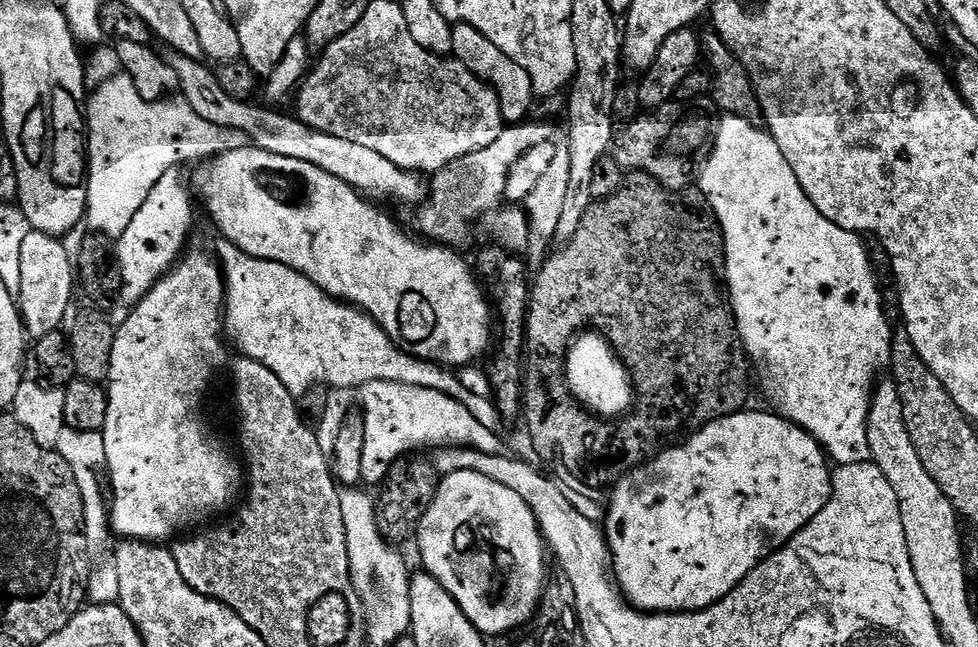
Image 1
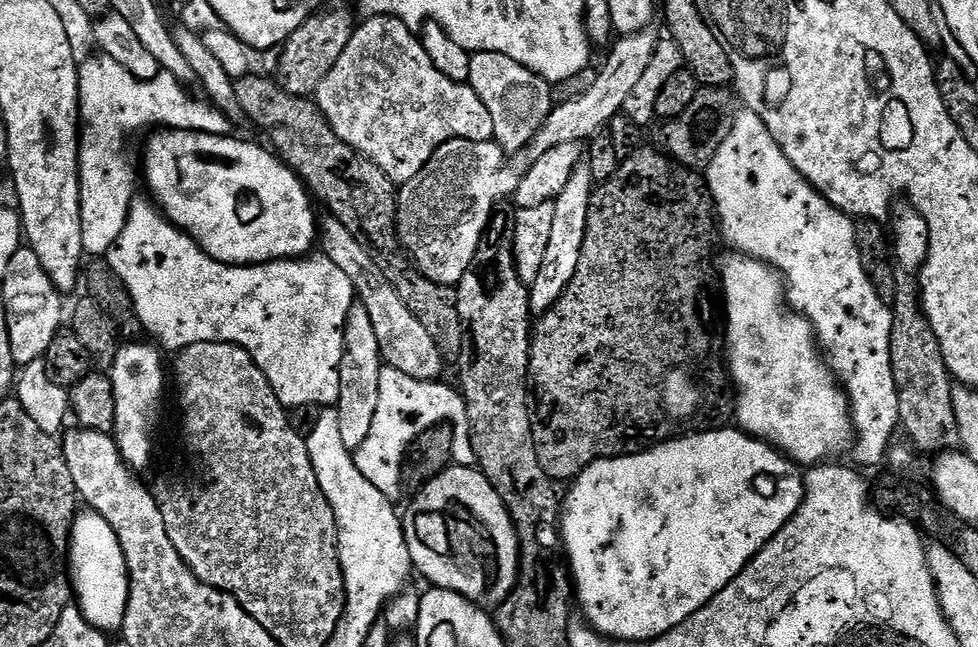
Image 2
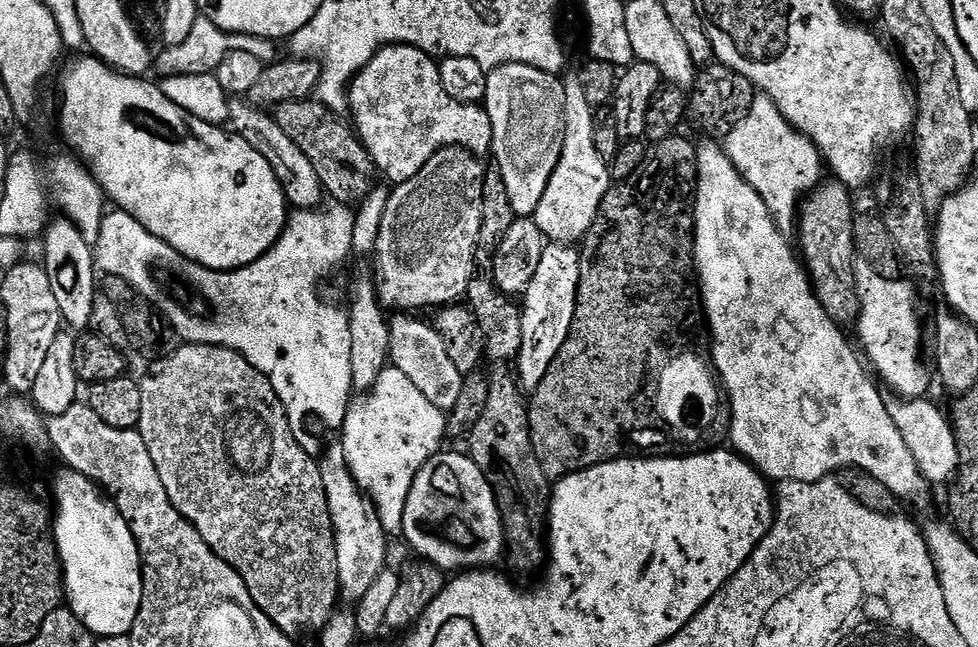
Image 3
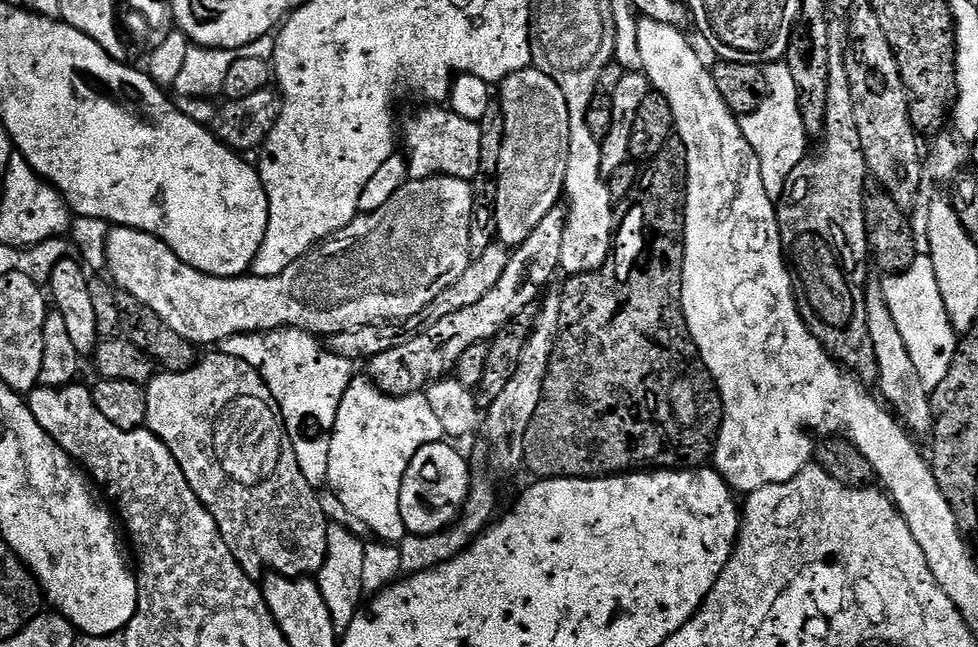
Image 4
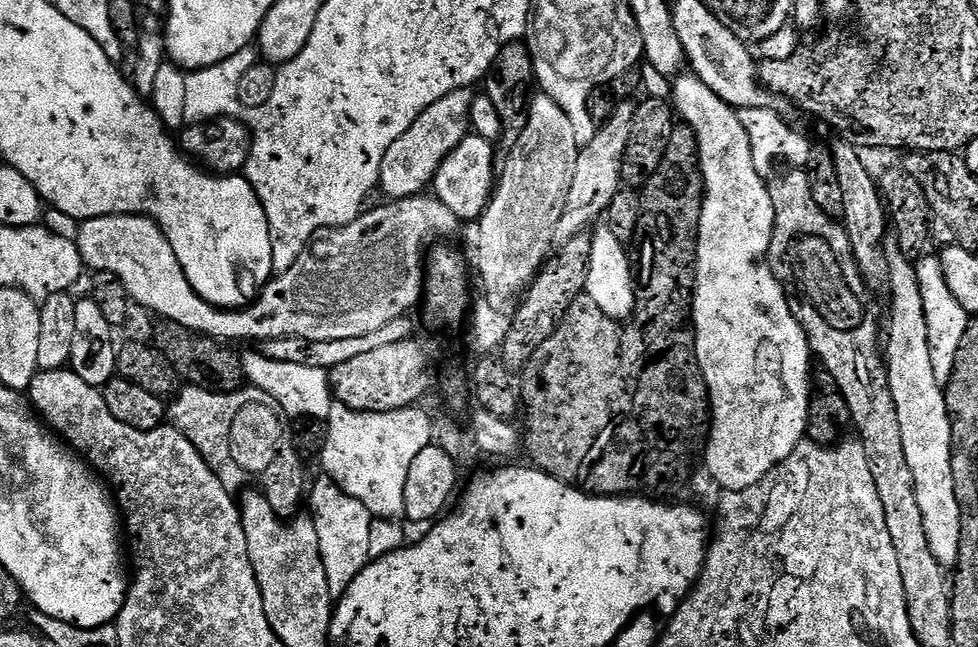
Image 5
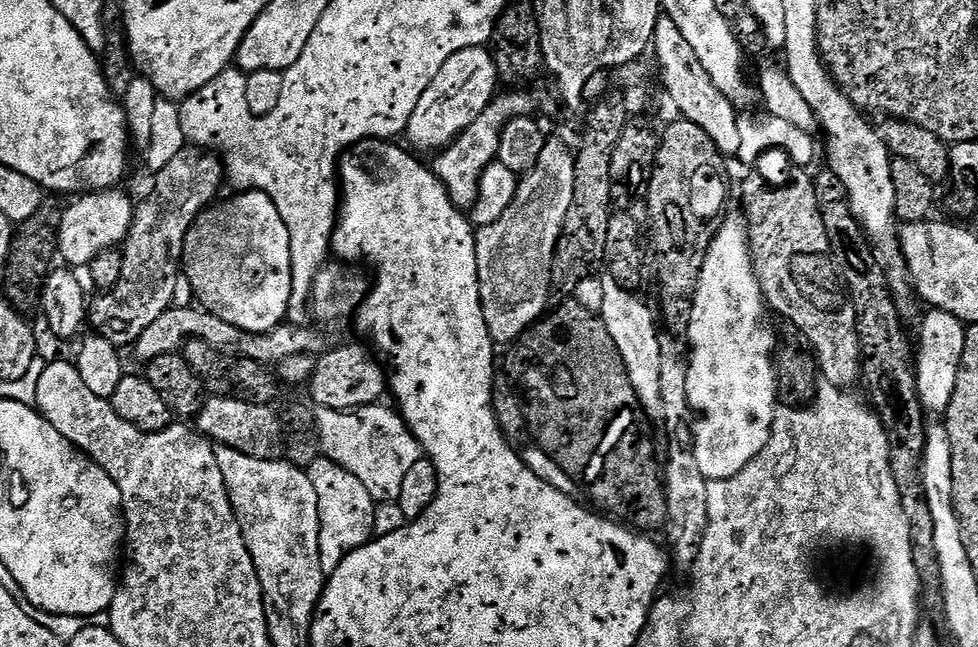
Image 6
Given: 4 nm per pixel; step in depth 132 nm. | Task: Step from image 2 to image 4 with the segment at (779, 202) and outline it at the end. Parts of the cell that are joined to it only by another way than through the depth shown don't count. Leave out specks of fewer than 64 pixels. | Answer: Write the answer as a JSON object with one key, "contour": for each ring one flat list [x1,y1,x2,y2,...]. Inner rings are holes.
{"contour":[[787,61,765,65,762,79,767,95,749,116,741,116,739,121,746,142,750,142,750,146,758,154,766,190,776,194,781,191,790,170,794,170,794,166,798,166,798,162,802,162,804,157,809,155,810,137,802,122,798,86,794,82,794,74,790,74],[917,255,915,262,900,273,898,278,888,278,885,281,882,284,884,301,898,326,902,342,906,344,910,362,916,368,916,379,921,389,930,394,938,386,938,382,946,378,958,347,958,335,947,316,930,256]]}

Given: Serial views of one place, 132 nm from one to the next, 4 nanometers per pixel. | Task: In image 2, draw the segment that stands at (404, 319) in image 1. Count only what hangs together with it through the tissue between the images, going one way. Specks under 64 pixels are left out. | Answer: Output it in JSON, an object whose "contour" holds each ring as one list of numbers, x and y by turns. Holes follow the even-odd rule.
{"contour":[[177,128,167,130,156,130,151,133,148,145,144,148,144,168,142,164,142,180,148,183,151,199,157,208,164,213,164,217,171,224,181,228,187,236,191,236,194,242,210,258,214,258,222,266,251,266,253,264,267,264,273,260,295,260,304,258,313,251,318,240,318,212,312,209,314,205,313,197,307,188,304,187,303,180,280,159,279,155,273,154,267,147,259,148,256,144,251,144,248,140,235,140,235,135,211,136,205,132,187,132]]}

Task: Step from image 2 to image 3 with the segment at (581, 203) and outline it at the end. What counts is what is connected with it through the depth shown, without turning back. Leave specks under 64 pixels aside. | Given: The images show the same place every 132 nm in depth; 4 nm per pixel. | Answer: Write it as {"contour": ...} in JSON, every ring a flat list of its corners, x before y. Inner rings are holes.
{"contour":[[549,243,542,254,542,262,538,262,538,274,534,274,522,297,522,346,514,361,514,371,525,393,535,392,554,358,558,358,572,329,579,285,579,251,572,244]]}

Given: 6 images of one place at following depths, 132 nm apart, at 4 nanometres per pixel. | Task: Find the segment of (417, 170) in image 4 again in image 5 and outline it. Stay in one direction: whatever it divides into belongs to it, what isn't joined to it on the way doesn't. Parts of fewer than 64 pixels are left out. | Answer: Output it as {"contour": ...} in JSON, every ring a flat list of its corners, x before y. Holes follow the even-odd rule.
{"contour":[[469,134,463,142,442,162,441,168,433,177,431,187,436,199,454,210,457,221,479,221,488,203,492,201,493,191,498,183,498,160,493,141,475,134]]}

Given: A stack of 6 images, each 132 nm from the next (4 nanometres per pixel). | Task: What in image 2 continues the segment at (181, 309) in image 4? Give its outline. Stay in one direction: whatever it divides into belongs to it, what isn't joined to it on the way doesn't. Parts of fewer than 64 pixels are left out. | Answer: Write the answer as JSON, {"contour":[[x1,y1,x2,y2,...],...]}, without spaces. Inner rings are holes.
{"contour":[[451,140,434,150,430,162,426,162,426,166,422,166,422,170,418,170,410,182,399,185,396,193,396,234,419,272,435,284,459,284,474,262,474,254,484,238,493,208,515,193,522,172,507,159,511,160,504,149,492,140]]}

